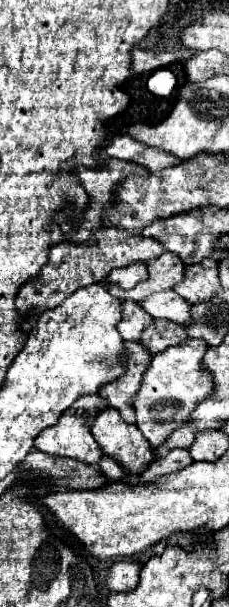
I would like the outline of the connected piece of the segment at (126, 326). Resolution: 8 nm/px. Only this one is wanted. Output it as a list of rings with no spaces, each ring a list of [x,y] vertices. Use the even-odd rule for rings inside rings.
[[[122,300],[122,320],[118,322],[116,330],[122,334],[124,340],[138,342],[142,330],[152,322],[152,318],[136,304],[130,300]]]

